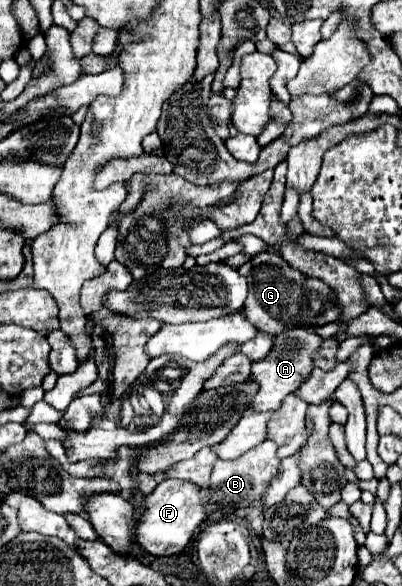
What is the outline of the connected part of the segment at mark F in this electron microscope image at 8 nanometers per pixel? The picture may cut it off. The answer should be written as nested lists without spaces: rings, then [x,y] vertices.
[[[164,480],[156,486],[156,490],[146,496],[144,514],[136,526],[136,542],[154,556],[172,556],[186,548],[192,534],[198,530],[202,522],[208,518],[208,510],[200,500],[200,488],[194,482],[186,480]]]

